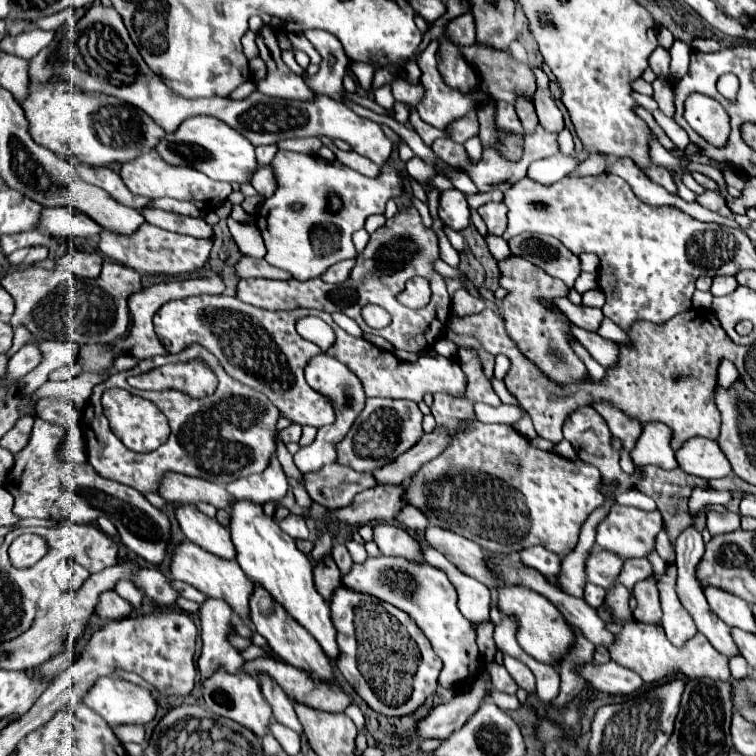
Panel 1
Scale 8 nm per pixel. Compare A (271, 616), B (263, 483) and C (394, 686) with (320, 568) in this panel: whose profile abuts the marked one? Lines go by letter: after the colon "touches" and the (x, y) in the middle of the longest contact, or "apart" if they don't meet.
A: apart
B: apart
C: touches (333, 592)

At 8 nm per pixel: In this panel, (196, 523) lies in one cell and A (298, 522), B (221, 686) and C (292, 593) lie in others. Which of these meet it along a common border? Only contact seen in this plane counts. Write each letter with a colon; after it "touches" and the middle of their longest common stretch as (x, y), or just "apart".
A: apart
B: apart
C: touches (233, 543)

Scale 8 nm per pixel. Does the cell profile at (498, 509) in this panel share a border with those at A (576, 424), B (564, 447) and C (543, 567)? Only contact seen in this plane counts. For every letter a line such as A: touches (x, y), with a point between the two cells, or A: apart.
A: touches (594, 467)
B: touches (563, 456)
C: touches (541, 546)

